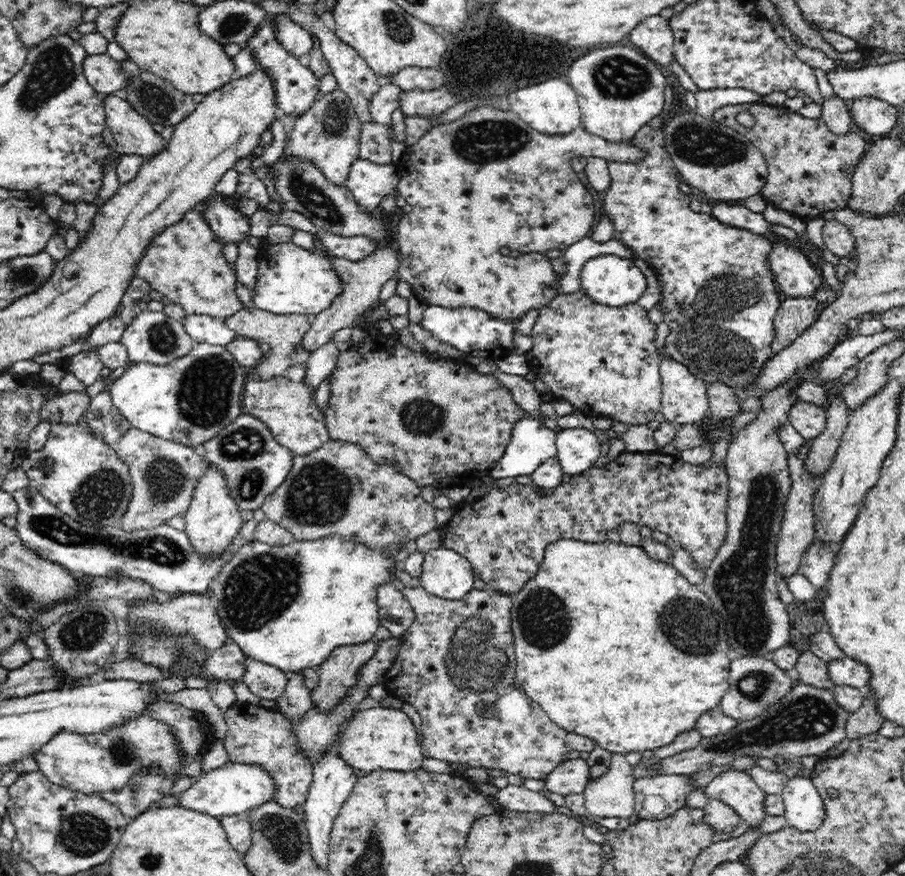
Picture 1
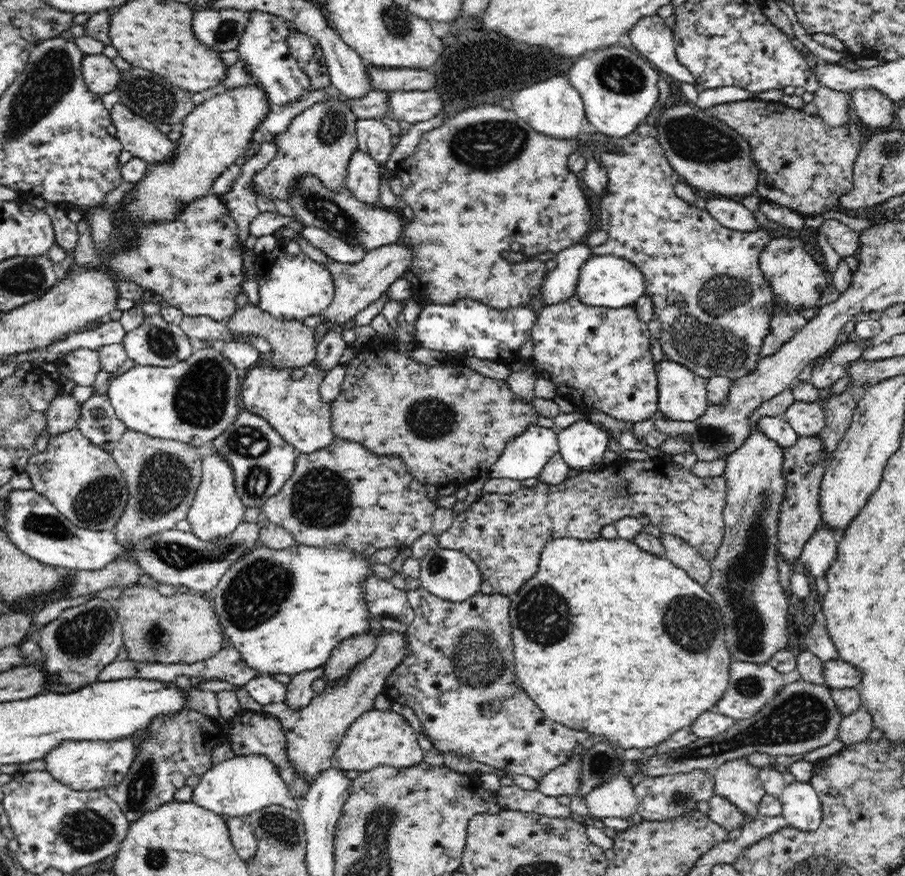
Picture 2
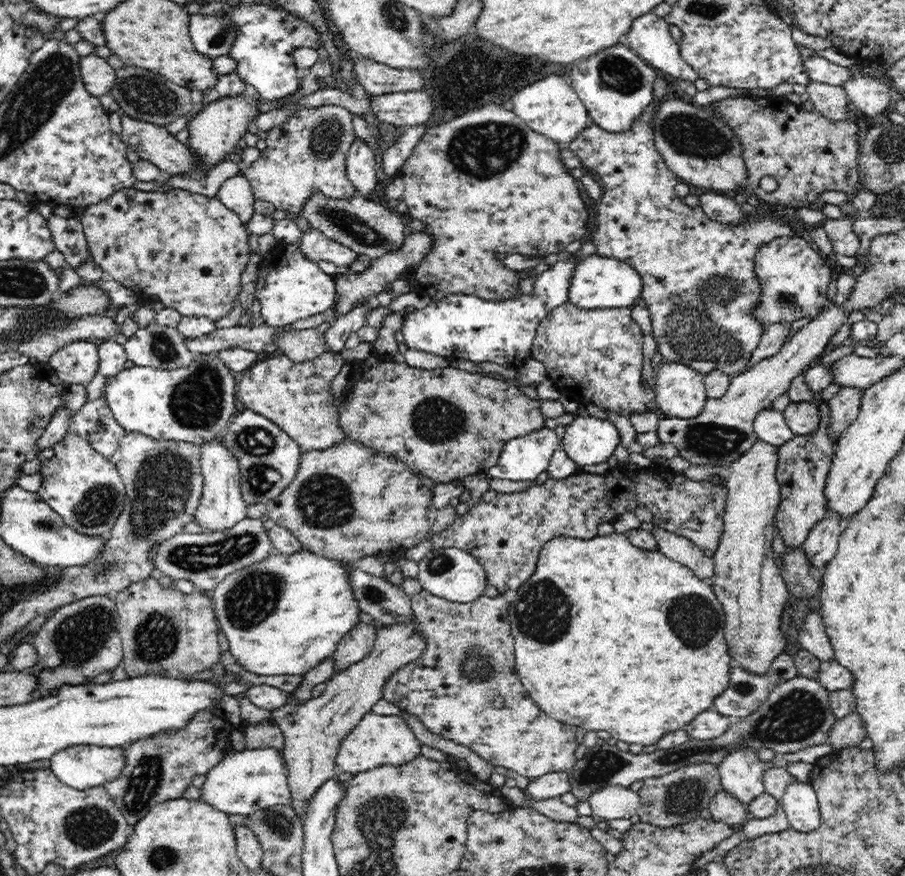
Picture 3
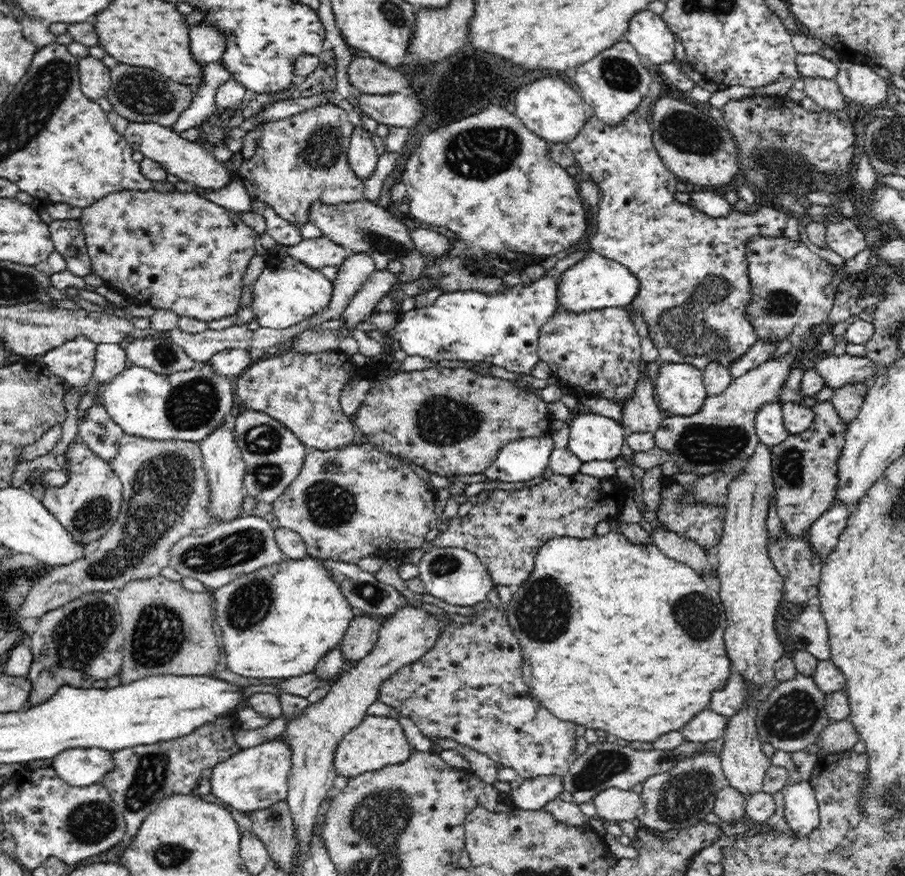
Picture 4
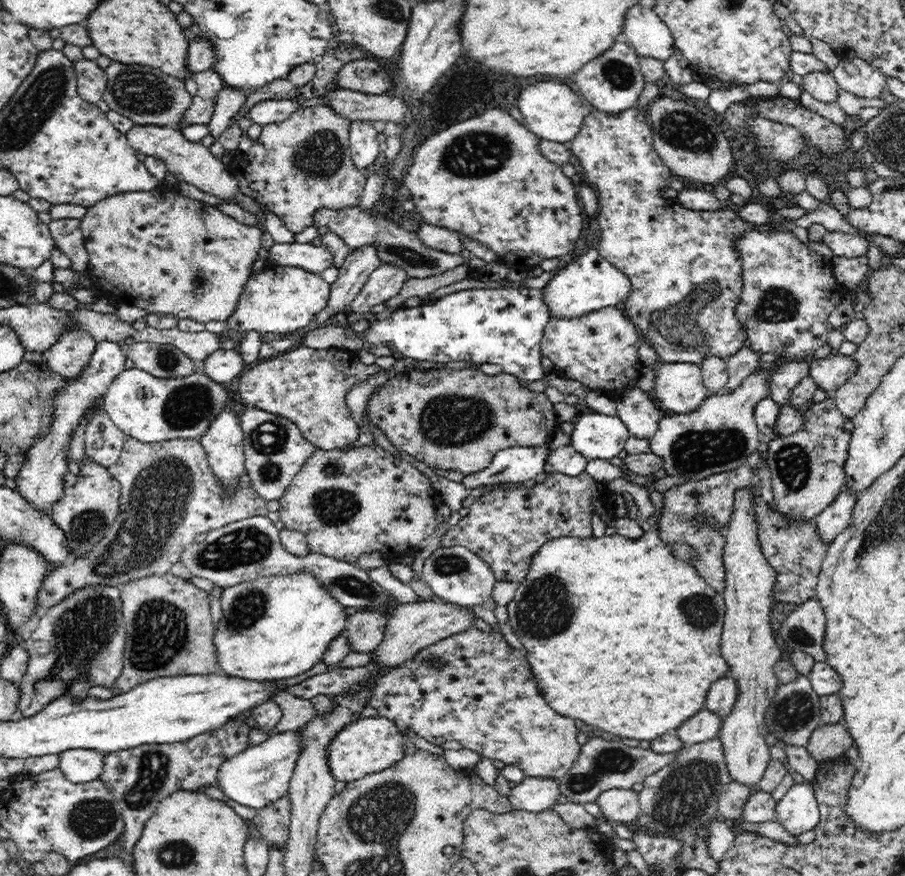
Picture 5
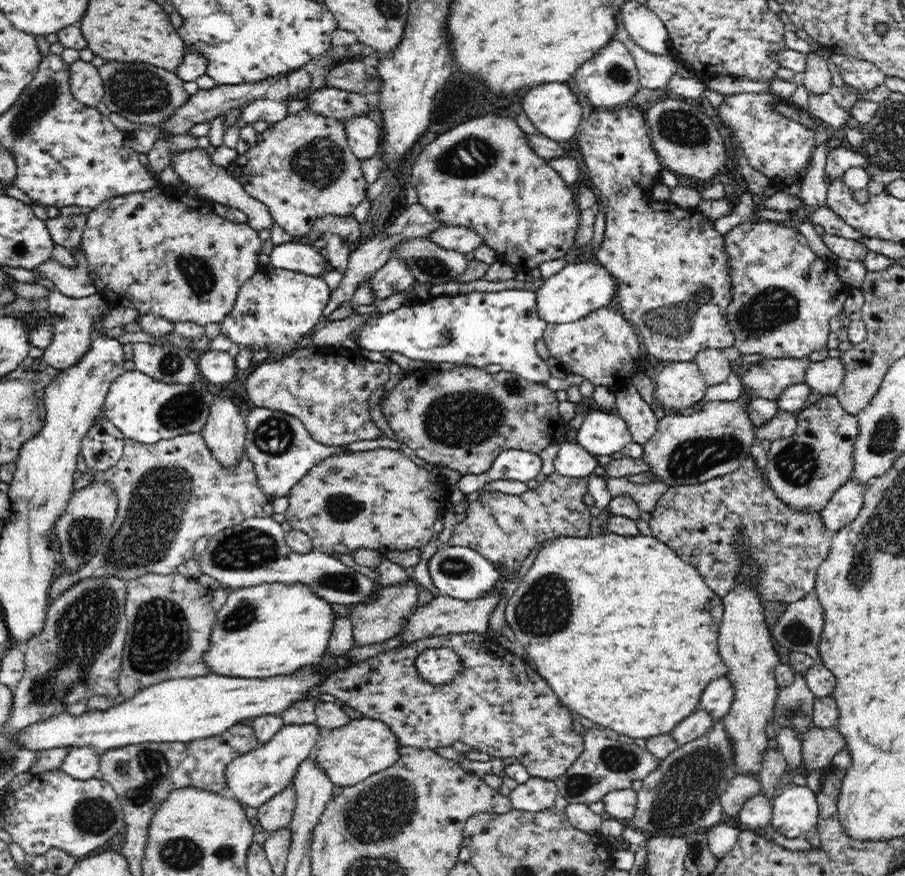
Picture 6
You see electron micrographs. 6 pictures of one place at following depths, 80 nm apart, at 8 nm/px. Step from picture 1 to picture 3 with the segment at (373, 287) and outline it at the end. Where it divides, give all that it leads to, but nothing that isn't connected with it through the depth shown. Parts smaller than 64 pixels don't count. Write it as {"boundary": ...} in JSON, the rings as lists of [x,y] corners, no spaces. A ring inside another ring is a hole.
{"boundary":[[[410,232],[404,239],[402,246],[397,247],[396,250],[388,250],[386,254],[373,257],[367,263],[369,265],[366,265],[358,274],[351,274],[351,272],[347,272],[347,269],[340,272],[340,274],[336,274],[333,277],[336,283],[336,297],[334,302],[334,313],[336,313],[336,316],[345,315],[358,303],[368,301],[372,297],[376,298],[381,290],[387,290],[394,280],[398,280],[402,276],[408,266],[416,266],[421,262],[421,258],[429,249],[430,243],[431,240],[429,240],[428,236],[423,236],[420,233],[412,234]]]}

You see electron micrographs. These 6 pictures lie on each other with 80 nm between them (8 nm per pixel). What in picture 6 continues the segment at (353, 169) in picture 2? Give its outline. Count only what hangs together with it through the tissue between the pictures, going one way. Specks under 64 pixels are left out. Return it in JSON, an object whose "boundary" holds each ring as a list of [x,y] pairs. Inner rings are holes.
{"boundary":[[[368,115],[351,116],[345,121],[345,126],[349,148],[360,162],[379,152],[380,129]]]}

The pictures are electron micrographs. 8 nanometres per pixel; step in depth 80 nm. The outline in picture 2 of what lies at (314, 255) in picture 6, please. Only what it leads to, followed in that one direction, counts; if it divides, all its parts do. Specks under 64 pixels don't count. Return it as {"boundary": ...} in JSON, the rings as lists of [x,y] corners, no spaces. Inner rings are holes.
{"boundary":[[[303,227],[300,236],[303,236],[312,246],[321,250],[328,258],[344,264],[360,262],[366,250],[347,240],[340,240],[328,234],[325,230],[316,227]]]}

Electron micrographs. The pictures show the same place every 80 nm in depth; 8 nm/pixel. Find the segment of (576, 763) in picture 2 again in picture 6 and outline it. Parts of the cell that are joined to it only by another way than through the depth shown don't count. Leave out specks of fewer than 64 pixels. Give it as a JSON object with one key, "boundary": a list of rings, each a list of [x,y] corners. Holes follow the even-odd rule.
{"boundary":[[[530,777],[524,784],[511,790],[509,799],[514,809],[540,812],[553,808],[558,795],[555,781]]]}

